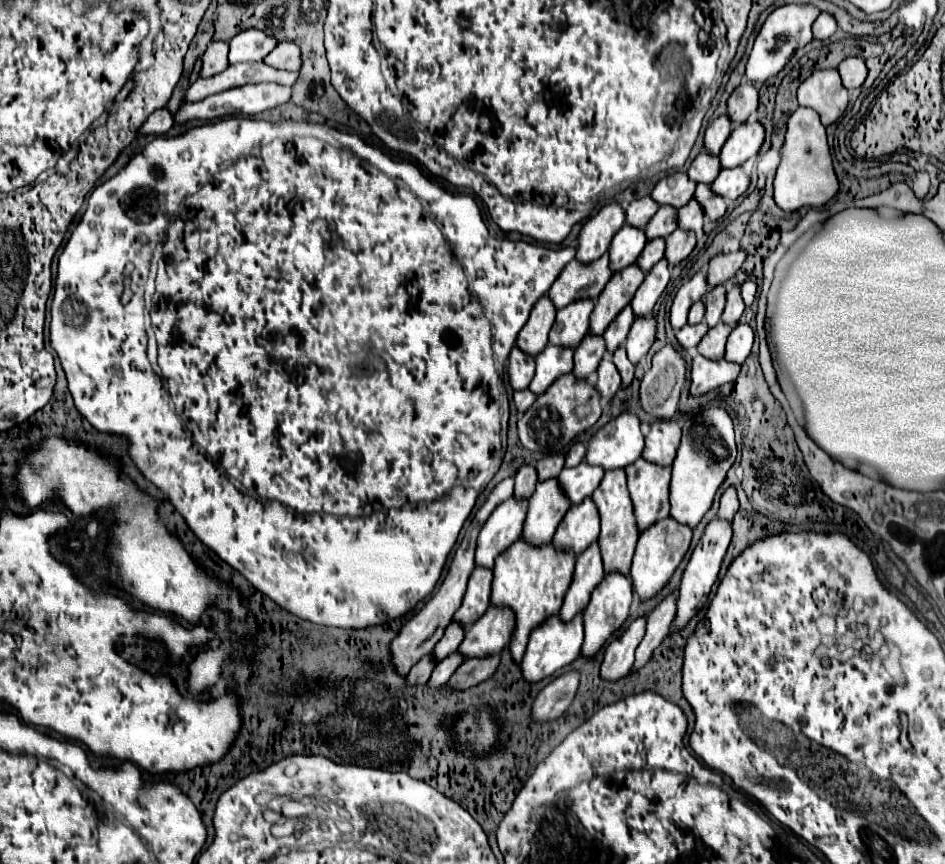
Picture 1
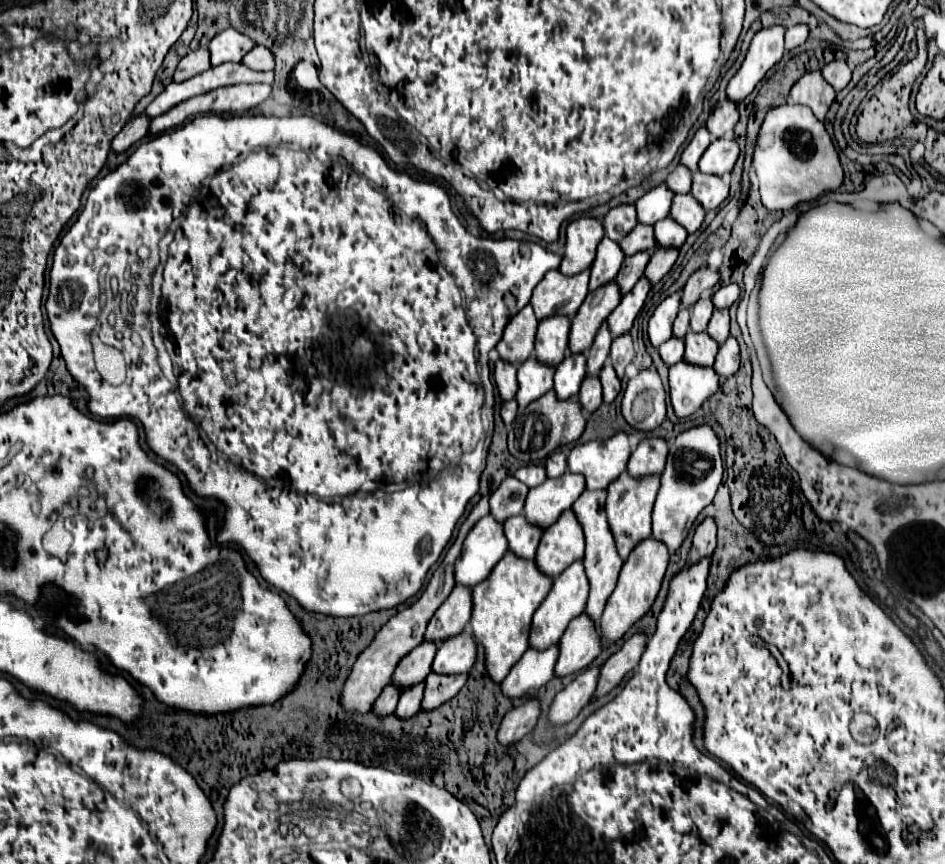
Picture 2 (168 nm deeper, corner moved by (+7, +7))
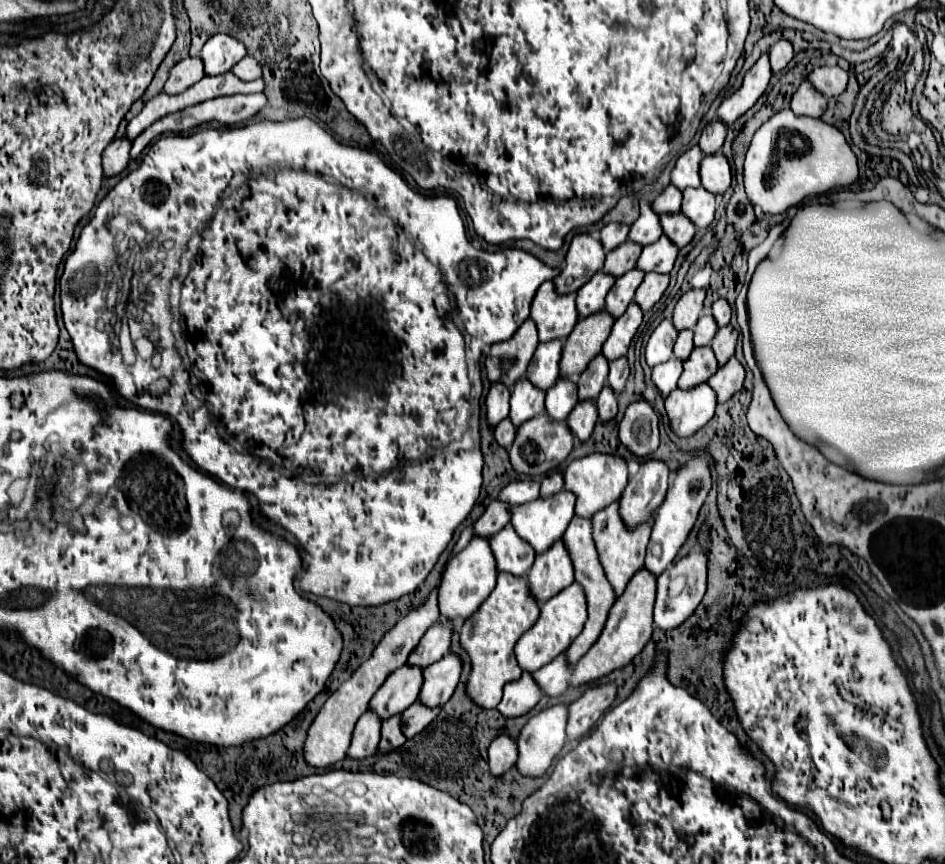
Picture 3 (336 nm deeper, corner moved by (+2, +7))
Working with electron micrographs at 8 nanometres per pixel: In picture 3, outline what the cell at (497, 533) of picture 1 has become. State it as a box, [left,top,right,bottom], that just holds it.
[437,541,497,623]

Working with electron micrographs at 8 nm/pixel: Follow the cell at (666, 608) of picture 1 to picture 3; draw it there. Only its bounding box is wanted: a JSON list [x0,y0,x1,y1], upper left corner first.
[567,685,615,741]

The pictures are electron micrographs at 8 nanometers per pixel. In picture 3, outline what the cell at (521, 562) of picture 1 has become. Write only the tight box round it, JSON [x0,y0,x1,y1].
[459,573,539,709]

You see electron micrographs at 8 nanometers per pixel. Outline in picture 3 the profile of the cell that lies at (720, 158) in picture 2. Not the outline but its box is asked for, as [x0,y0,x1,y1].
[701,153,731,195]

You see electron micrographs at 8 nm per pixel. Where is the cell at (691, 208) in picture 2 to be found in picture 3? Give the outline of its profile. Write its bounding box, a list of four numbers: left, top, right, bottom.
[659,213,695,249]

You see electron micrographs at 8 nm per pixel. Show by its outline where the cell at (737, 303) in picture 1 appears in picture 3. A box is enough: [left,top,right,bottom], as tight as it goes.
[711,325,737,367]

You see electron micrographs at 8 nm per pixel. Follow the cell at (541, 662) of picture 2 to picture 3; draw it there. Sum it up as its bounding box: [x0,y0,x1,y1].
[497,673,541,719]

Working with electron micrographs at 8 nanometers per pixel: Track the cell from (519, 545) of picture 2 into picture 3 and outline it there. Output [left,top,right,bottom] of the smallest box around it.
[489,525,535,577]

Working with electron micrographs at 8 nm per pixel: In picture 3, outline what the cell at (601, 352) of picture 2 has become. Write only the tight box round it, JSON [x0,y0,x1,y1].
[577,355,609,401]

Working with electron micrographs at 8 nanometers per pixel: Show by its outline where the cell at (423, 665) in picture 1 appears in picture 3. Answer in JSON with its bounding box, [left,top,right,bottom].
[347,711,381,761]

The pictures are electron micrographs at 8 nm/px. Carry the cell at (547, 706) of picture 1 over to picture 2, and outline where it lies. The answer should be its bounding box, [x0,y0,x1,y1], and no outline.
[498,697,542,745]

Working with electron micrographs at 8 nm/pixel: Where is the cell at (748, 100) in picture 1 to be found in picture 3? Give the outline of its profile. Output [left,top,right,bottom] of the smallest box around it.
[699,121,727,155]

